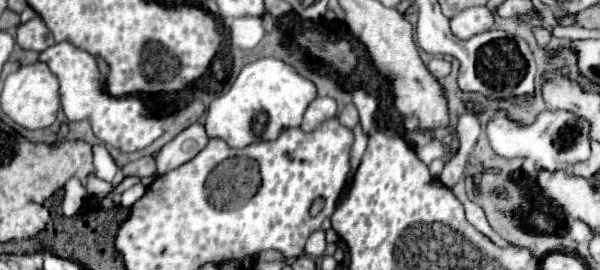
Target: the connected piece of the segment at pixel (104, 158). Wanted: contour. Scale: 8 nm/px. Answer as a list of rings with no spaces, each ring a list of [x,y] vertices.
[[[95,145],[93,153],[95,153],[95,175],[99,179],[103,179],[103,181],[113,181],[113,177],[117,173],[117,165],[111,159],[109,151],[105,147],[101,147],[101,145]]]

